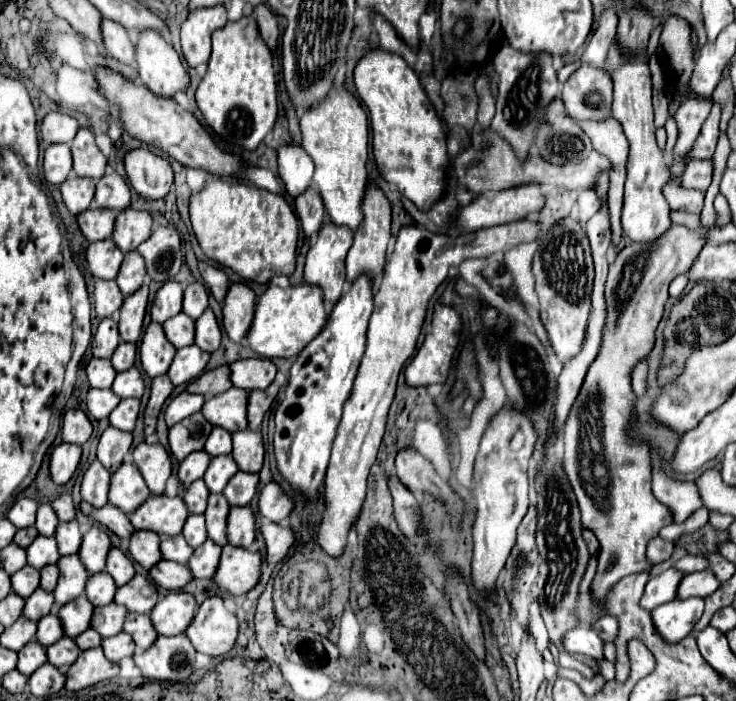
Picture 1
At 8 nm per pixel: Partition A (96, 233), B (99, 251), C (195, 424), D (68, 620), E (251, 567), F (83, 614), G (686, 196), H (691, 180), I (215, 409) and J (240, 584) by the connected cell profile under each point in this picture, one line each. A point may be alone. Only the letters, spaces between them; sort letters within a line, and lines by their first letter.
A
B
C
D F
E J
G
H
I

